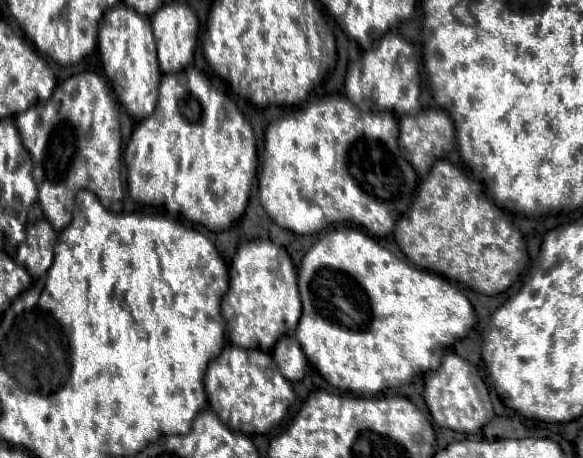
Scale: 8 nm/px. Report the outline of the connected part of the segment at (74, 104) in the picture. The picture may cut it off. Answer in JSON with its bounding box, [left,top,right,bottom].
[16,72,122,232]

